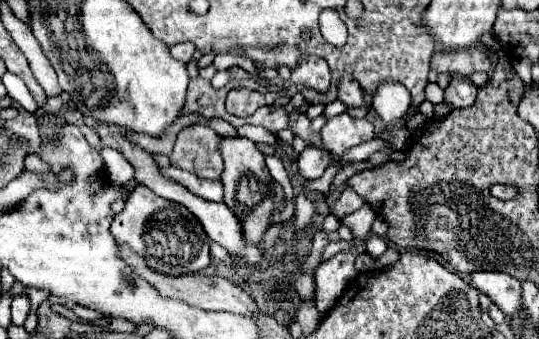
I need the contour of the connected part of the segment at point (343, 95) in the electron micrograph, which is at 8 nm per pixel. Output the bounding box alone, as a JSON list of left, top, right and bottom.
[339,76,365,108]

